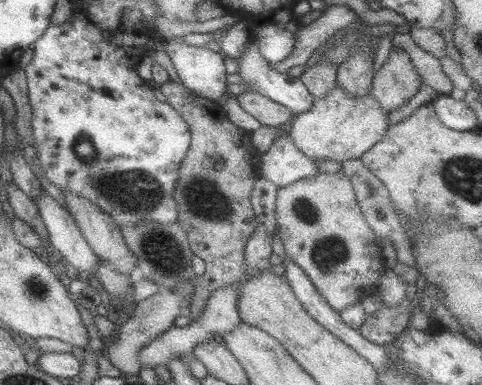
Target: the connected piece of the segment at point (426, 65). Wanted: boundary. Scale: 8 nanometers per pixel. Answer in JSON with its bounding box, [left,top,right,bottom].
[392,33,452,95]

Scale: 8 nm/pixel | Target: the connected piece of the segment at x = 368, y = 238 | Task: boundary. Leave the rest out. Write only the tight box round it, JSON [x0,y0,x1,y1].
[275,172,387,313]

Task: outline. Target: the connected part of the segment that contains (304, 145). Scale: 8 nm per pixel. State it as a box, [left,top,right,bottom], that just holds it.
[288,82,389,163]

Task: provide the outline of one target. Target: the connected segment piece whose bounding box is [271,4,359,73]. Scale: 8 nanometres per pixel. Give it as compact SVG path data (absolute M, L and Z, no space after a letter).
M344 4L328 5L324 13L294 33L293 51L278 64L271 64L278 72L286 73L293 66L308 64L318 49L337 32L359 20L356 11Z

